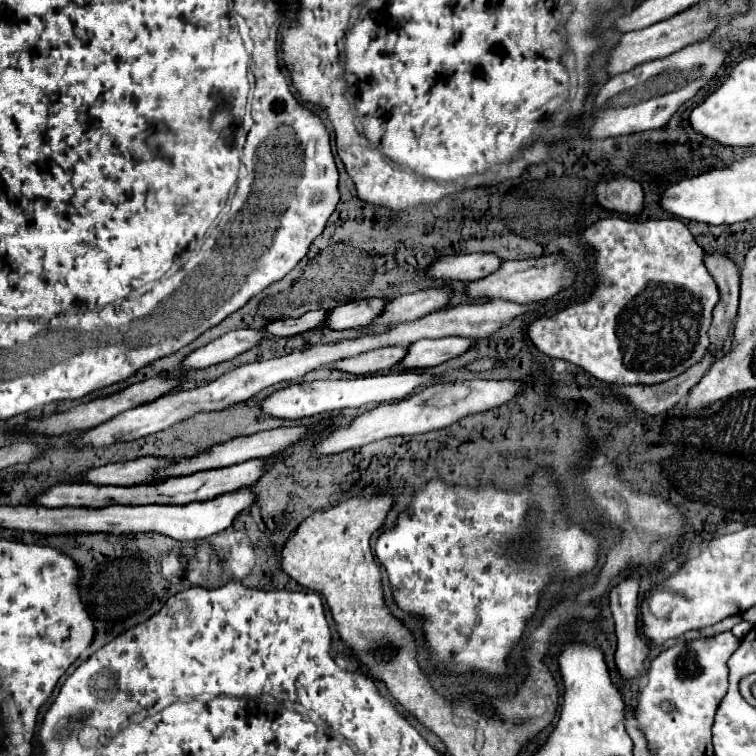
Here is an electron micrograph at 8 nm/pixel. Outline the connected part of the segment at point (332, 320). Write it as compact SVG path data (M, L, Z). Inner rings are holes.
M362 299L352 301L346 305L338 305L330 309L330 313L324 319L322 329L356 329L366 327L374 317L378 317L380 309L384 309L384 299Z

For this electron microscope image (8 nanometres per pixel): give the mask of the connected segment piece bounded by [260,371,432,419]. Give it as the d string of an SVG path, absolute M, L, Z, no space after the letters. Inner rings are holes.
M394 371L394 373L382 373L382 375L368 375L368 377L356 377L356 379L336 379L336 381L302 381L292 383L284 389L276 389L268 397L260 401L260 411L278 417L278 419L304 419L314 417L320 413L330 413L336 409L346 407L364 407L364 405L378 405L386 401L402 401L404 397L412 395L418 387L428 385L432 377L428 375L416 375L412 371Z

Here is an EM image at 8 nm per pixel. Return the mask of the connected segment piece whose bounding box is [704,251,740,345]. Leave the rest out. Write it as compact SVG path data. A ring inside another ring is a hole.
M706 251L704 265L720 289L720 303L714 309L714 319L710 327L710 341L712 345L718 345L724 339L724 333L728 331L728 321L732 321L738 311L740 277L736 263L726 253Z

